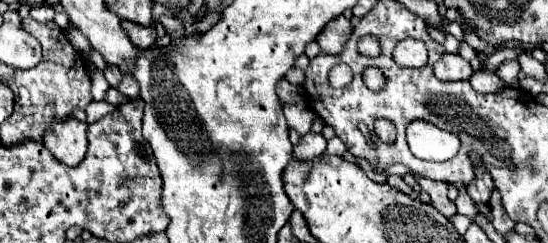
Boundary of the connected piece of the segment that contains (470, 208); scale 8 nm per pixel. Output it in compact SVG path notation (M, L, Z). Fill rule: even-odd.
M453 183L458 188L458 197L454 201L457 213L474 219L479 213L477 204L470 198L466 187L462 183Z

